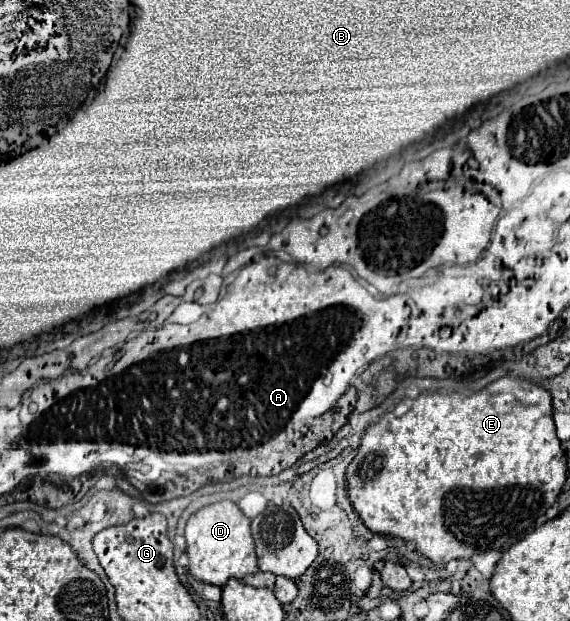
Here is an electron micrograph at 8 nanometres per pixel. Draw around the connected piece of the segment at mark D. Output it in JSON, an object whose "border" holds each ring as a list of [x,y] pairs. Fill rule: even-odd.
{"border":[[[223,500],[197,510],[185,526],[185,540],[187,540],[187,556],[189,556],[189,574],[203,582],[225,586],[229,578],[243,580],[247,574],[255,574],[259,570],[255,544],[249,532],[251,520],[239,510],[237,504]]]}

